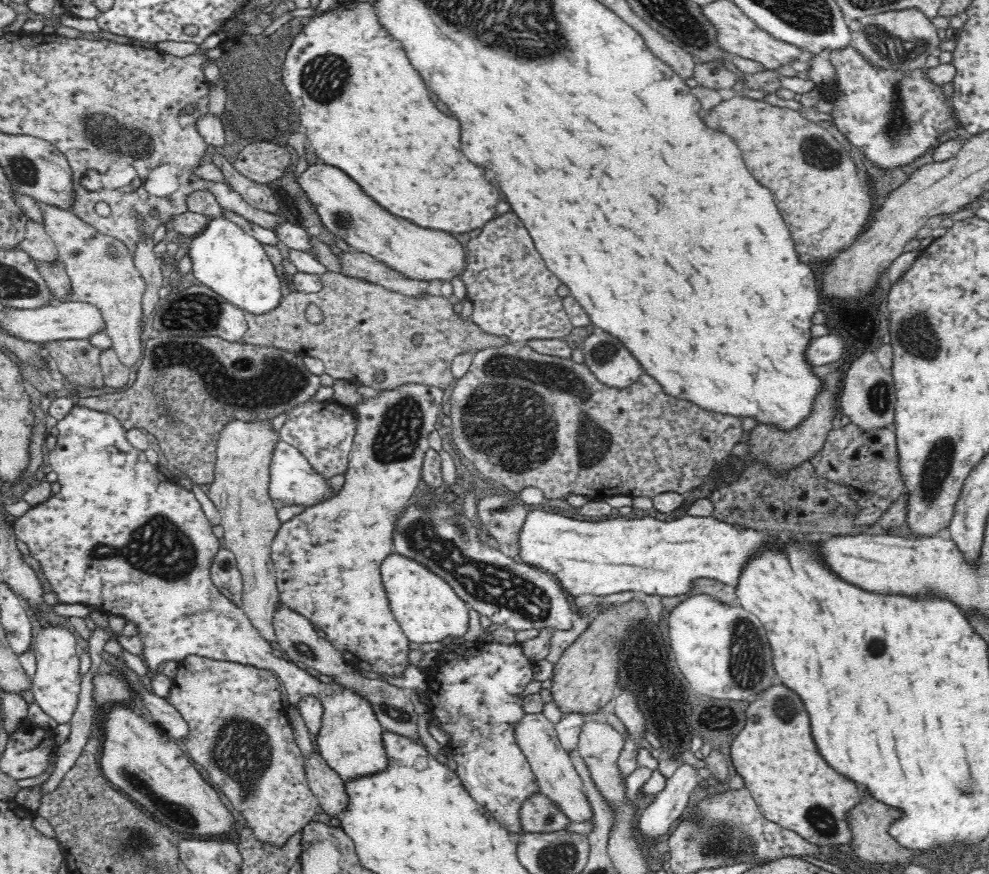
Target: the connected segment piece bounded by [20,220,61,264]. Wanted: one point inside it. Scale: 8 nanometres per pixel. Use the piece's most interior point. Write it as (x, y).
(37, 242)

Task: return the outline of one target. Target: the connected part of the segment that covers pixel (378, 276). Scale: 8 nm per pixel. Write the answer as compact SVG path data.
M340 250L336 254L336 258L338 258L338 268L344 276L361 279L405 295L425 295L428 293L426 290L430 283L410 281L409 278L404 278L401 274L393 272L383 262L365 252Z

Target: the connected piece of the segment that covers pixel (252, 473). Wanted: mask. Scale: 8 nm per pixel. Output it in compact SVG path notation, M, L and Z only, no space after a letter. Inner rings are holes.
M234 420L225 424L218 436L216 444L215 477L210 483L209 498L213 501L222 517L221 526L224 528L223 542L226 549L230 550L236 558L237 569L241 572L243 586L241 588L241 608L247 614L254 629L268 644L279 644L280 639L276 635L275 616L281 603L280 591L276 584L276 571L271 554L271 544L281 527L277 518L277 510L273 504L269 491L269 466L273 455L275 442L281 439L280 431L272 430L272 421L268 422L242 422Z

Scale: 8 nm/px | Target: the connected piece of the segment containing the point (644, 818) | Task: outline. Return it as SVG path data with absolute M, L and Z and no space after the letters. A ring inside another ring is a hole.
M682 764L667 779L665 788L650 800L650 805L638 818L638 831L643 840L657 840L667 833L672 823L682 816L690 793L700 782L694 764Z

